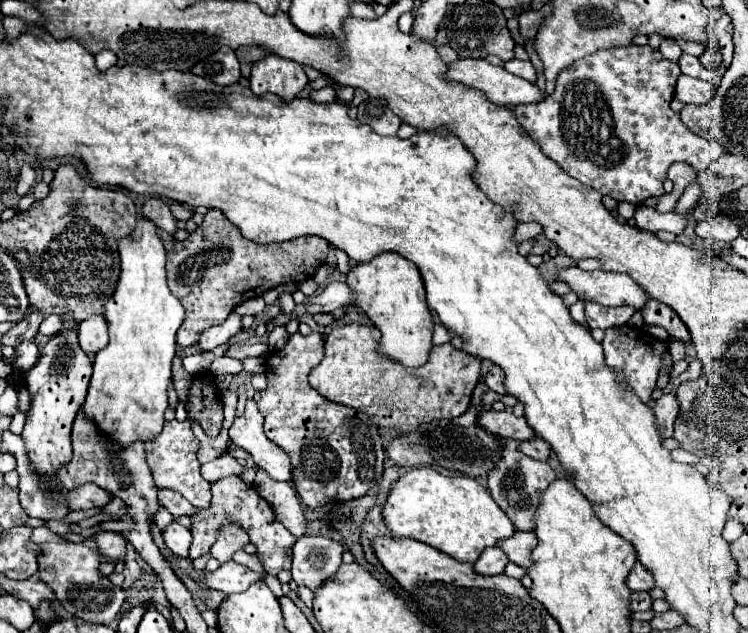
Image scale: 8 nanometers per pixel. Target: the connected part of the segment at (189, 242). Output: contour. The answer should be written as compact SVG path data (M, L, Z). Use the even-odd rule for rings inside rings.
M209 210L205 214L205 220L185 240L181 240L181 242L165 240L163 244L167 248L167 284L185 308L185 320L177 332L177 344L183 348L195 346L203 330L227 320L227 316L231 314L231 310L237 304L241 304L249 298L257 298L263 292L267 292L279 284L289 284L289 282L299 284L307 278L313 278L317 268L325 264L325 258L329 252L329 244L325 240L319 240L317 236L295 238L295 240L287 240L287 242L279 242L279 244L277 242L275 244L255 244L255 242L243 238L239 228L235 224L231 224L223 216L221 210Z

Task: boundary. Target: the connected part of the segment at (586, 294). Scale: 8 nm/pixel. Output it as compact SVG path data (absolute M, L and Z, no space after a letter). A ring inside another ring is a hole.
M573 266L559 270L557 280L565 282L583 302L597 302L613 308L631 304L639 310L649 300L643 288L639 288L627 274L611 274L603 270L585 272Z

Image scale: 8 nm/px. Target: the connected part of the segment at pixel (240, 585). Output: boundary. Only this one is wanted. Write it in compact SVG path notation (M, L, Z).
M225 562L219 566L219 570L215 572L205 572L201 574L201 582L207 584L213 590L221 590L225 594L233 594L233 592L243 592L247 590L251 584L261 582L265 578L265 574L257 574L241 564Z

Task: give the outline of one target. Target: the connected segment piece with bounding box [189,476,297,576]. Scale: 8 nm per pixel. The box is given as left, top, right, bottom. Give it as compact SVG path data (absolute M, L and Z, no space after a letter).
M239 476L223 478L223 480L215 482L211 486L211 490L214 490L215 494L213 494L209 508L199 510L195 516L191 516L195 522L195 528L193 528L193 542L191 542L189 558L195 560L199 556L205 556L217 540L217 532L227 524L237 524L249 534L251 544L255 544L257 556L267 574L275 576L281 570L289 570L291 568L291 548L297 538L291 536L291 532L287 532L287 528L275 518L273 508L259 496L259 492L255 492L253 486L247 486Z

